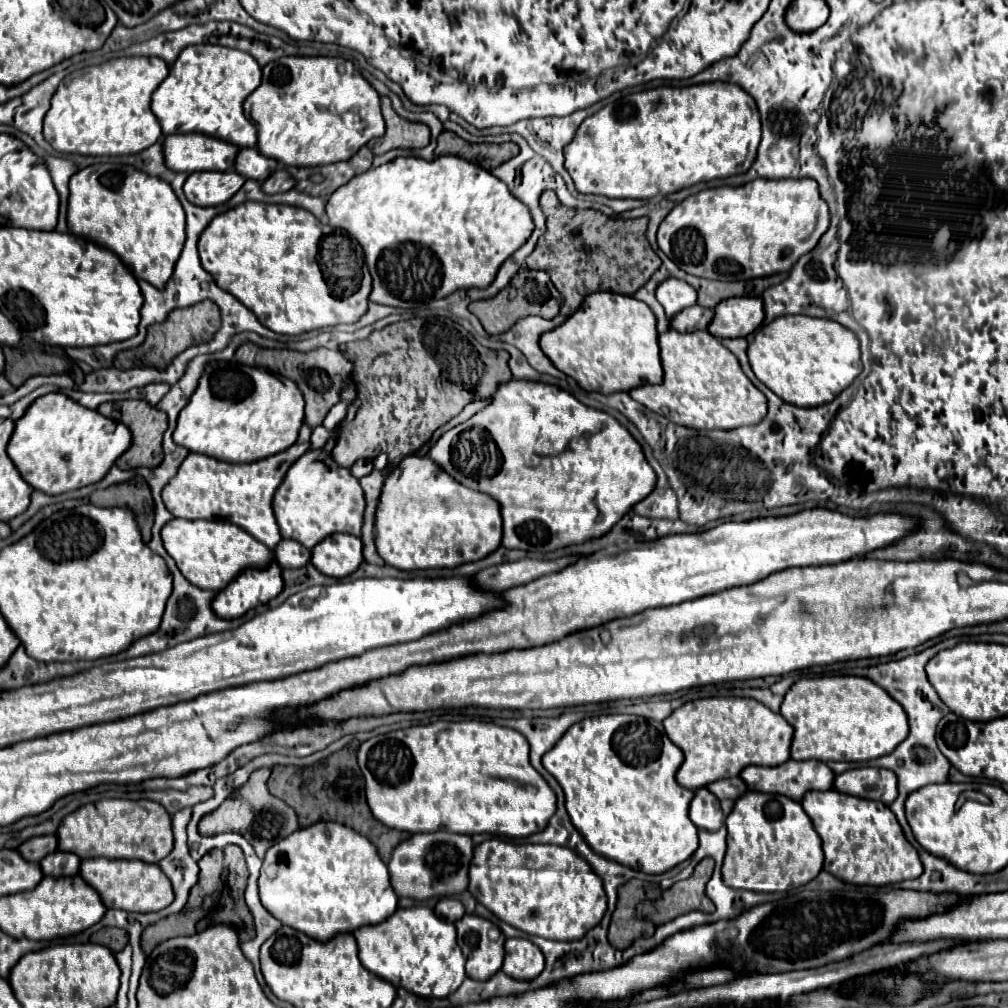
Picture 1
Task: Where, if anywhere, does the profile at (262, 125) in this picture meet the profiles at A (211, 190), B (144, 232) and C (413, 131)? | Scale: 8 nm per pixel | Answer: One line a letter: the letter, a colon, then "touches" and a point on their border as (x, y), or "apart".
A: apart
B: apart
C: touches (383, 120)

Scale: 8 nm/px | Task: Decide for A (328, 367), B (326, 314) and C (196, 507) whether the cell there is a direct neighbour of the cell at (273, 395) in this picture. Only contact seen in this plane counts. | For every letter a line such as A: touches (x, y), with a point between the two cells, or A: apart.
A: touches (278, 376)
B: apart
C: touches (240, 463)

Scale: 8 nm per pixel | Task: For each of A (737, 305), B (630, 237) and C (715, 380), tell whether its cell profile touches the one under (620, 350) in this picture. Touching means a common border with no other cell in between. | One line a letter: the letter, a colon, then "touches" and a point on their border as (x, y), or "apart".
A: apart
B: touches (596, 292)
C: touches (661, 366)

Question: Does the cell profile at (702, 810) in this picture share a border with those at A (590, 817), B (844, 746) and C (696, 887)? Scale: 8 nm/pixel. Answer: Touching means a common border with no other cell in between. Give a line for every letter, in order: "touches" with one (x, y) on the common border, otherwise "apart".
A: touches (689, 815)
B: apart
C: apart

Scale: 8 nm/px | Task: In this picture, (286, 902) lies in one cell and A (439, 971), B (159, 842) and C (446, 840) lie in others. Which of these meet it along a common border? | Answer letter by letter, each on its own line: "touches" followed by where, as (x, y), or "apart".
A: touches (376, 923)
B: apart
C: touches (390, 882)

